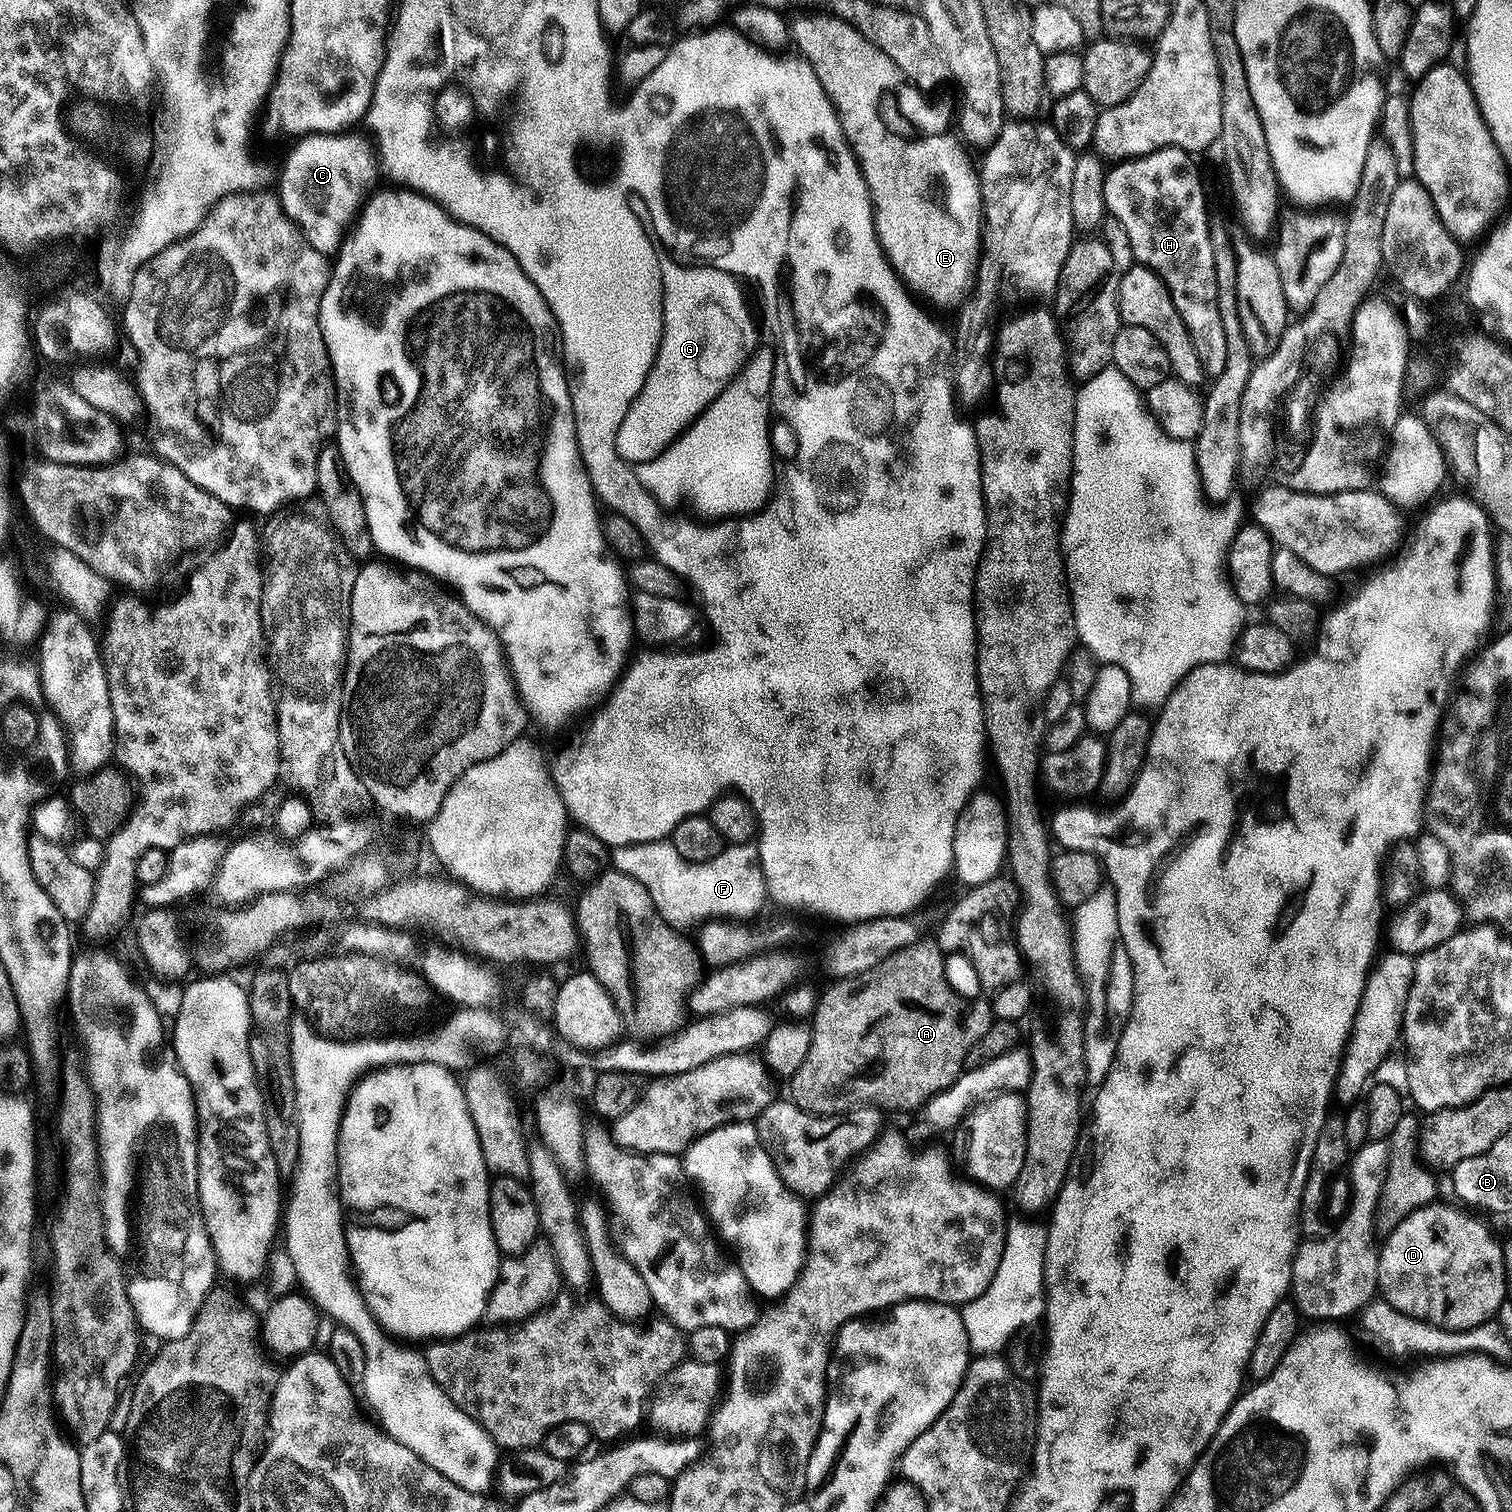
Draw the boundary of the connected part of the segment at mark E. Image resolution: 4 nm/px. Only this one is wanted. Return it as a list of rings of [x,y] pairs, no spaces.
[[[800,14],[796,21],[792,20],[790,24],[790,40],[801,57],[807,60],[809,68],[816,71],[816,83],[822,86],[824,95],[830,98],[835,112],[840,119],[840,125],[844,132],[844,137],[848,140],[848,145],[852,147],[852,153],[860,164],[860,173],[864,176],[865,189],[872,199],[872,217],[874,218],[874,235],[884,247],[884,255],[888,257],[896,275],[903,280],[909,289],[917,293],[924,292],[924,296],[932,304],[937,304],[940,308],[955,309],[971,293],[973,284],[976,280],[977,264],[981,255],[981,239],[985,229],[984,202],[981,200],[981,185],[977,169],[972,169],[972,160],[968,157],[969,149],[955,135],[951,136],[948,132],[936,128],[940,124],[940,112],[934,105],[928,104],[920,112],[920,120],[911,120],[906,113],[900,109],[900,100],[896,97],[896,80],[894,75],[896,67],[882,50],[873,46],[866,37],[854,26],[850,26],[845,20],[840,20],[831,14]]]

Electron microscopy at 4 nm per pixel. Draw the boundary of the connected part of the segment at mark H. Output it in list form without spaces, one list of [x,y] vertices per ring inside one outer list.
[[[1160,148],[1145,156],[1113,163],[1104,177],[1104,206],[1126,226],[1136,263],[1154,269],[1168,287],[1194,342],[1204,375],[1211,378],[1222,374],[1225,366],[1226,334],[1218,310],[1208,204],[1204,201],[1200,172],[1192,160],[1195,159],[1181,148]]]

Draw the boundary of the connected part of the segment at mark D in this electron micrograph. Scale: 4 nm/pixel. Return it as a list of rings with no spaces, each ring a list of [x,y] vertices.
[[[1433,1202],[1414,1210],[1402,1222],[1398,1222],[1398,1226],[1393,1232],[1389,1232],[1383,1237],[1382,1243],[1379,1245],[1378,1292],[1387,1304],[1394,1306],[1394,1310],[1398,1310],[1410,1318],[1425,1320],[1428,1324],[1434,1324],[1437,1328],[1446,1328],[1450,1332],[1461,1332],[1477,1328],[1480,1324],[1489,1323],[1499,1313],[1500,1307],[1505,1304],[1507,1296],[1504,1295],[1510,1292],[1510,1286],[1506,1282],[1506,1274],[1504,1273],[1504,1249],[1501,1241],[1499,1239],[1496,1241],[1495,1234],[1482,1221],[1475,1220],[1474,1217],[1467,1216],[1464,1212],[1459,1212],[1455,1208],[1455,1206],[1457,1207],[1455,1203],[1452,1203],[1453,1205],[1440,1203]]]

